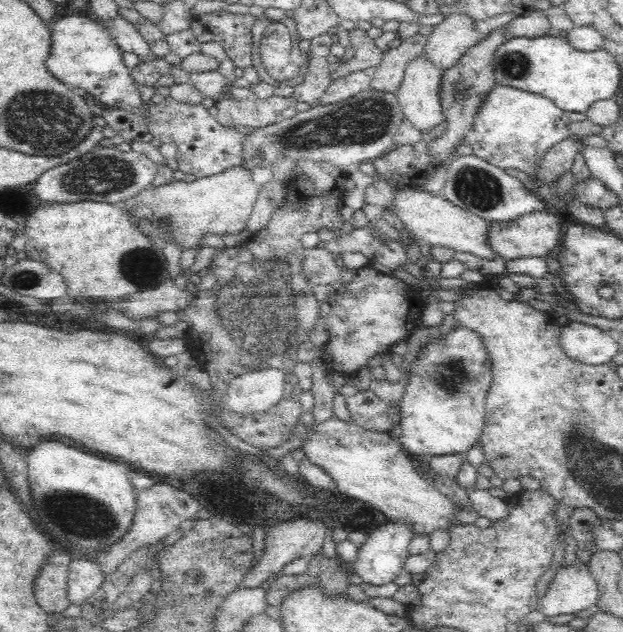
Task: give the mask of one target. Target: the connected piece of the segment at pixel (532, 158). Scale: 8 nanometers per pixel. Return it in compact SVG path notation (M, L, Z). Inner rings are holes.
M496 84L489 95L474 119L472 130L480 147L474 147L473 155L502 170L512 168L524 172L539 189L546 191L546 184L538 178L538 167L546 153L572 136L571 120L554 102L537 93Z

